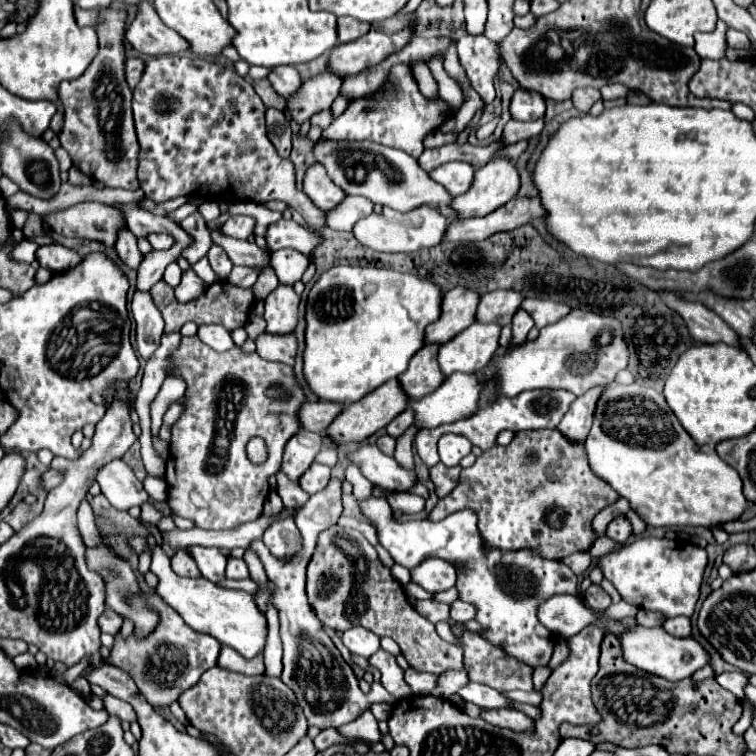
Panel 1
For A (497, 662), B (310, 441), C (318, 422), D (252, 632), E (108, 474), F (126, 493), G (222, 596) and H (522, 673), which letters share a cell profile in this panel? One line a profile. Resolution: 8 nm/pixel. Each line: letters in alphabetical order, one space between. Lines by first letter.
A H
B
C
D G
E F

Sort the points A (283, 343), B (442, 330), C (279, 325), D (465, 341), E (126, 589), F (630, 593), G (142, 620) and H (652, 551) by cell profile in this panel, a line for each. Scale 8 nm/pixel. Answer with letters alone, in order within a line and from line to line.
A
B
C
D
E G
F H

